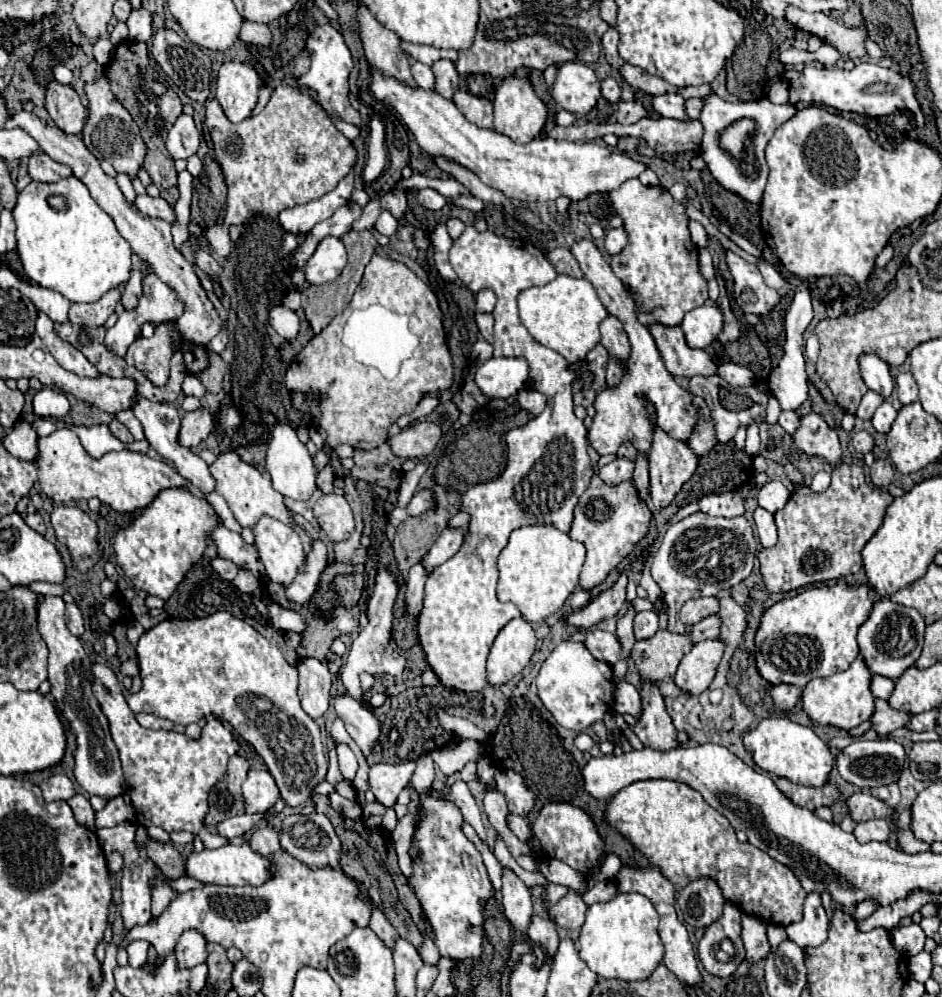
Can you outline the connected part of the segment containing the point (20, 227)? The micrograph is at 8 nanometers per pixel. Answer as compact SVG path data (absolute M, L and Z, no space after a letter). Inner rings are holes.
M65 177L51 185L31 181L19 193L13 217L16 250L23 269L41 287L59 291L73 303L93 303L109 289L129 281L131 245L119 235L111 215L99 207L77 177Z

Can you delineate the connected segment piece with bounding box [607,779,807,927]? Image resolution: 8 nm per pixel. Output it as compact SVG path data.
M665 779L631 783L611 799L607 819L611 827L627 837L679 889L703 877L717 883L719 873L723 897L741 913L755 913L755 917L783 927L803 919L807 891L799 885L795 873L751 843L739 843L733 825L689 785Z

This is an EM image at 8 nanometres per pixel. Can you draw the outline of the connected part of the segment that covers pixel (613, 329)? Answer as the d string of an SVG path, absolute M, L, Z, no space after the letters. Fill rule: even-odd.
M609 315L601 323L601 345L609 351L609 355L623 365L627 363L627 357L631 355L631 343L627 341L627 333L623 329L623 323Z

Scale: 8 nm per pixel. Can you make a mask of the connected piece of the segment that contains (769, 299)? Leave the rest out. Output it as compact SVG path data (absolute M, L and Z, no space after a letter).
M727 251L727 265L735 279L735 301L741 307L743 313L753 315L767 315L773 311L773 307L779 303L781 295L777 289L771 289L765 281L759 269L733 251Z

